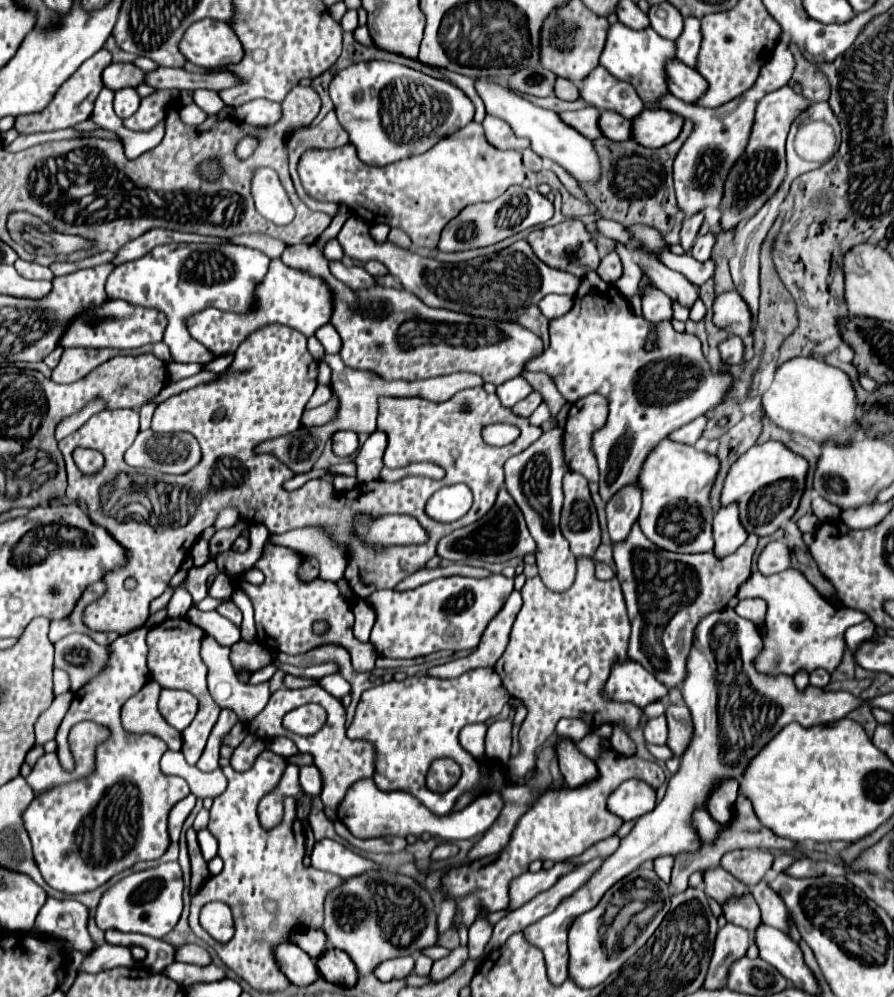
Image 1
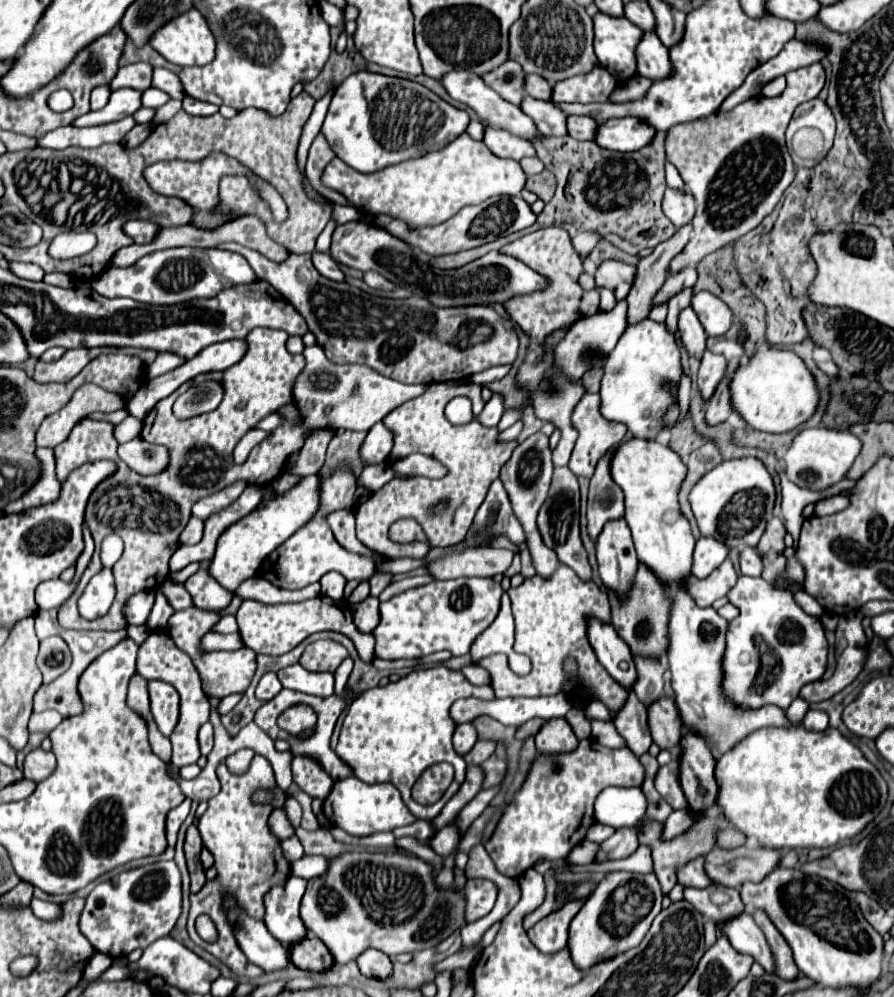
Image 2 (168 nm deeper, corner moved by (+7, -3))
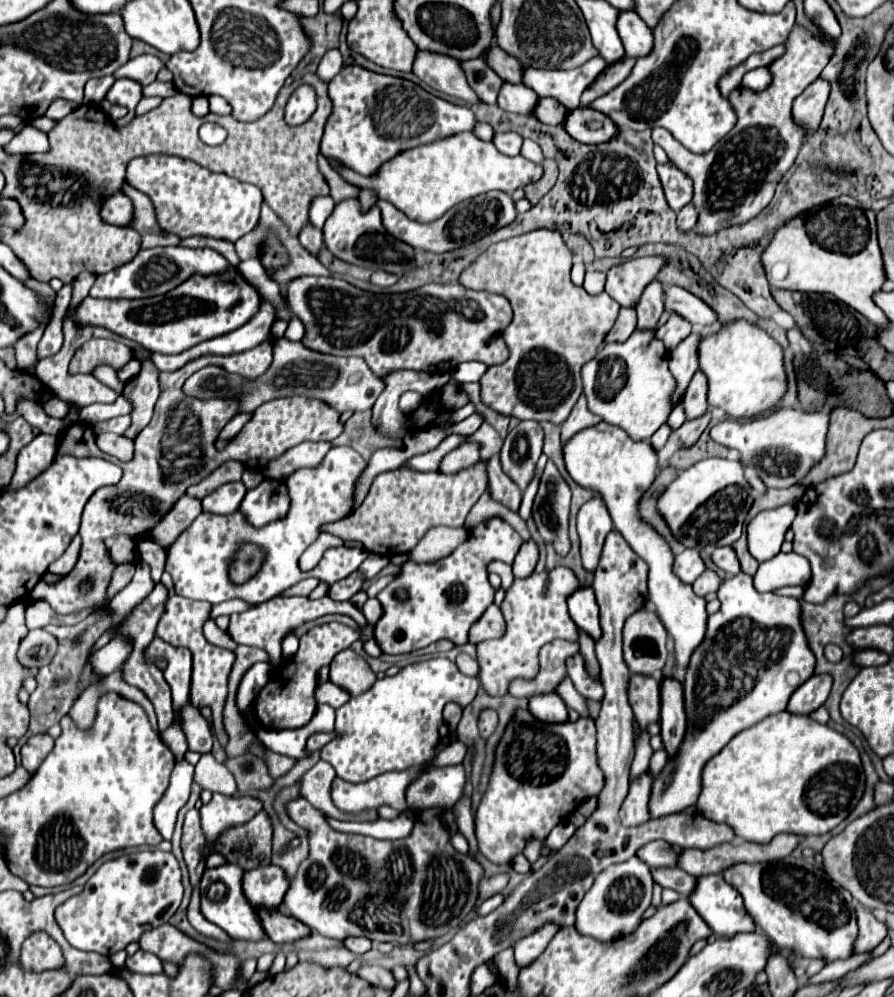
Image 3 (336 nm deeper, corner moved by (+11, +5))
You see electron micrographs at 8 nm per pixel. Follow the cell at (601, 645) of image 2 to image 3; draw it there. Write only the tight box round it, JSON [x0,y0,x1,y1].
[568,587,602,639]

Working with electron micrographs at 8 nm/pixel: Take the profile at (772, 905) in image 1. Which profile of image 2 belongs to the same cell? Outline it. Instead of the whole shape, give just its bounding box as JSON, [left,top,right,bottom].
[752,909,798,979]

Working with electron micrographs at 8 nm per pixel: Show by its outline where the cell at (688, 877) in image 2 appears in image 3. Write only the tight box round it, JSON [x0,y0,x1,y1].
[638,841,682,867]

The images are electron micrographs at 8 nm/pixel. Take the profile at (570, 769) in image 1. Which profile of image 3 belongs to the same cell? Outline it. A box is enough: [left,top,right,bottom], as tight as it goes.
[528,693,568,723]

